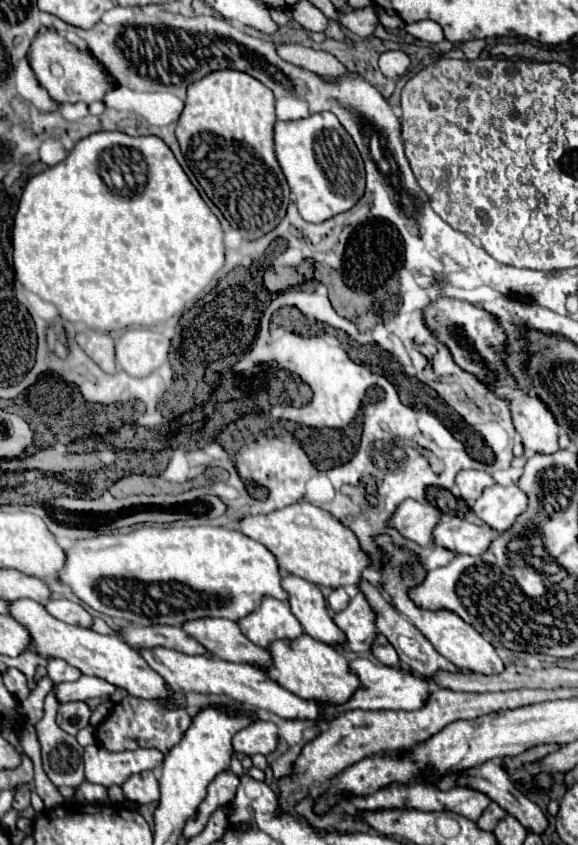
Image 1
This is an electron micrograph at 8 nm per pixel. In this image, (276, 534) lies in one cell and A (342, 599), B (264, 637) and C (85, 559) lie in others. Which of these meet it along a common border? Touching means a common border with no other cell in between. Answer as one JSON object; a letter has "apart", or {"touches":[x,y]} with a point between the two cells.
{"A":{"touches":[338,587]},"B":"apart","C":{"touches":[262,544]}}

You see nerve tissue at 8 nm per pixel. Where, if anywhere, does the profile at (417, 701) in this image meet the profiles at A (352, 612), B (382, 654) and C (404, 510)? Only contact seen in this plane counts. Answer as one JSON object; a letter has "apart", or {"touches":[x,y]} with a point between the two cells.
{"A":{"touches":[359,653]},"B":{"touches":[383,662]},"C":"apart"}

